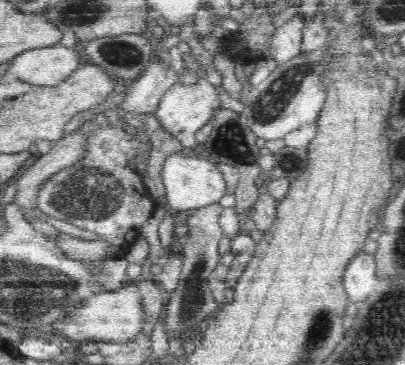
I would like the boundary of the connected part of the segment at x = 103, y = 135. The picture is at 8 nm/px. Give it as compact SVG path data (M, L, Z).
M119 126L102 127L93 132L89 140L87 153L82 160L61 170L46 183L39 192L37 213L42 217L50 216L62 222L70 222L74 226L94 232L99 238L112 240L115 244L122 244L122 250L114 251L114 255L126 254L127 247L140 236L142 224L158 209L158 200L148 192L142 182L142 175L132 170L128 165L130 160L138 160L140 155L149 152L151 145L140 142L138 138L126 133Z

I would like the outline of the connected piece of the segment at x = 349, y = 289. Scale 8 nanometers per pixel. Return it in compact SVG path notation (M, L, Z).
M362 252L362 256L356 256L350 261L342 279L346 295L352 304L366 301L376 290L379 278L375 270L374 256L367 253Z

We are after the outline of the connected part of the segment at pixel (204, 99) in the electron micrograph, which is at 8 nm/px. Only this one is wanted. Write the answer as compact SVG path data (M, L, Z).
M199 77L194 84L182 84L178 80L166 89L155 115L164 128L183 144L184 150L190 150L198 143L195 132L215 118L214 112L220 108L220 104L220 92L208 79Z

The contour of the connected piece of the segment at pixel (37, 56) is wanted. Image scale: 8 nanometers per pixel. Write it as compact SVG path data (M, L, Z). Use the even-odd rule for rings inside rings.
M61 43L33 48L15 56L10 79L34 84L60 84L80 68L80 51Z

